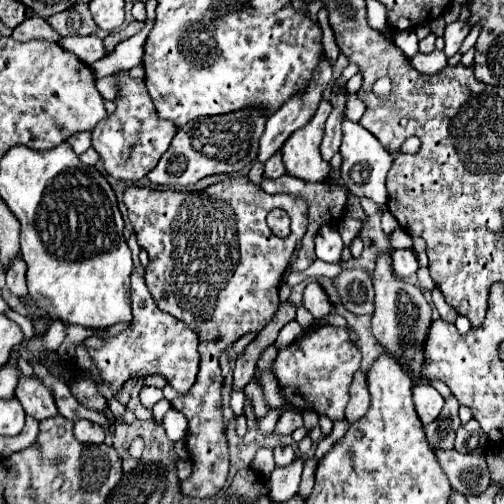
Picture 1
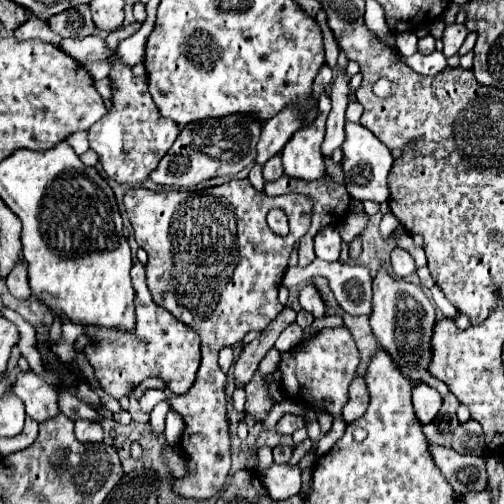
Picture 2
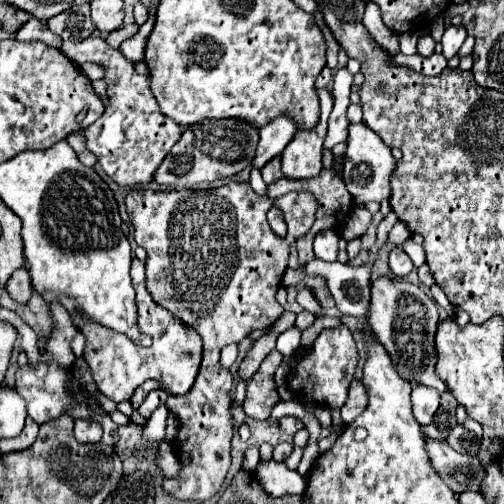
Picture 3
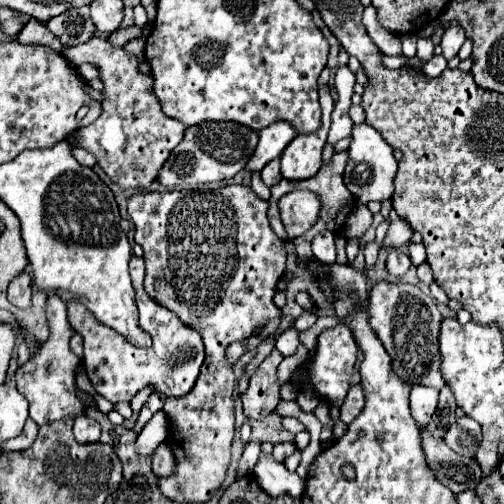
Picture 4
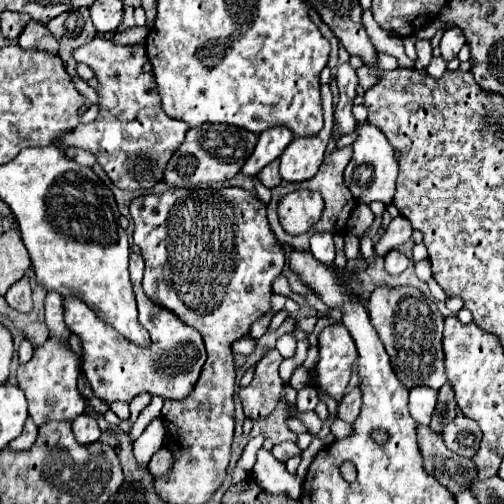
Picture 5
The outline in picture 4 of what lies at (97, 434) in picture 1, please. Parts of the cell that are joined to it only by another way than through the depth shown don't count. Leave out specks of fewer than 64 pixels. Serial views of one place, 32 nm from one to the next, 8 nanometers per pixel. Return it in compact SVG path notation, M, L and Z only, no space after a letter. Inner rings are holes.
M90 416L74 418L74 438L78 442L98 442L100 440L100 424Z

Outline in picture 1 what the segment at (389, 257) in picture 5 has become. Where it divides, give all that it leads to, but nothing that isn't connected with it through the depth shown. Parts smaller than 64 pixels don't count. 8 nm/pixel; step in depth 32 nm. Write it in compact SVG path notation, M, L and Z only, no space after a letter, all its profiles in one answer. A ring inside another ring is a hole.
M392 250L392 262L394 262L394 274L400 280L410 278L420 268L414 250Z

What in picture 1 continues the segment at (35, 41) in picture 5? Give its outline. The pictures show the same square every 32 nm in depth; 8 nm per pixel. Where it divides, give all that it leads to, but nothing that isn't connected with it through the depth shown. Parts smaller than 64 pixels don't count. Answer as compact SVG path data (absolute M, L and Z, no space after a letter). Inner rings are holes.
M32 16L28 20L24 20L24 24L18 24L12 30L12 38L18 42L28 42L28 40L52 40L58 42L60 34L56 34L56 30L48 24L48 20L40 18L40 16Z

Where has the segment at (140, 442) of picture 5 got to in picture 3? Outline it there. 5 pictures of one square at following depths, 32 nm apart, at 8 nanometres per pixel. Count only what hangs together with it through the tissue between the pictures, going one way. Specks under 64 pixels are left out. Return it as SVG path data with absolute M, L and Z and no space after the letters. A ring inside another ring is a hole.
M160 404L152 416L148 418L146 422L146 428L144 428L144 440L146 442L158 442L164 438L164 430L166 430L166 416L168 416L168 408L164 404Z

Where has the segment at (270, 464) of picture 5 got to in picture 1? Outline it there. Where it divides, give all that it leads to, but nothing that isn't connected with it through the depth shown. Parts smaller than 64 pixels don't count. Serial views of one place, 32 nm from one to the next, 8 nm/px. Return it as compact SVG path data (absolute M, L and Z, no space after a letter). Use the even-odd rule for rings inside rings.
M294 460L290 466L284 468L274 468L274 472L266 478L268 490L272 500L276 502L286 502L298 492L300 484L300 474L302 474L302 460Z

